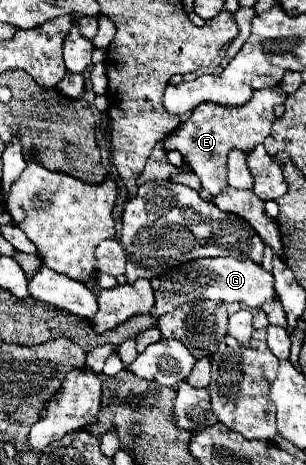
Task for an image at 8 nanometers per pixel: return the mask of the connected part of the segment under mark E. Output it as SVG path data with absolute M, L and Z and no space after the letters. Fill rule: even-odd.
M280 87L272 89L260 89L244 107L220 107L218 103L202 103L192 111L192 117L184 123L178 125L172 135L164 139L164 151L178 151L186 165L200 177L202 189L210 195L218 195L226 185L226 157L232 149L240 149L244 153L252 151L252 147L262 143L268 133L272 123L276 121L274 107L278 103L286 101L286 93ZM248 139L248 141L246 141Z

